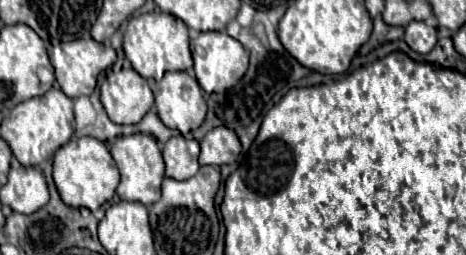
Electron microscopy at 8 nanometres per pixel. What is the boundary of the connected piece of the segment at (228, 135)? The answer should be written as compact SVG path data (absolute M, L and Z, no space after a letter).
M226 126L212 128L202 140L200 140L200 164L208 166L222 166L232 164L240 154L240 140L234 130Z

